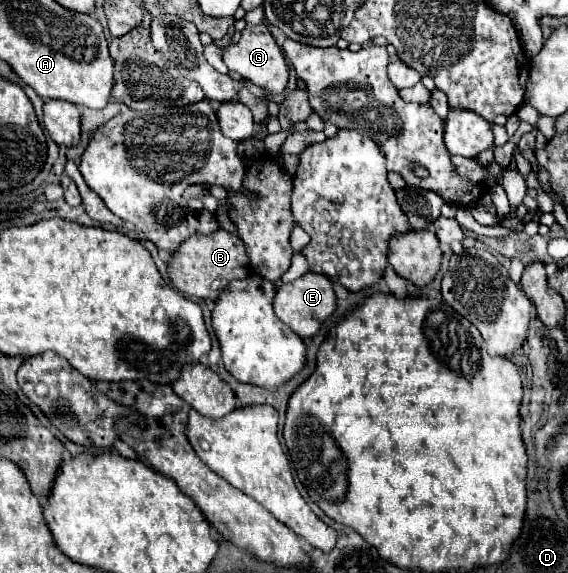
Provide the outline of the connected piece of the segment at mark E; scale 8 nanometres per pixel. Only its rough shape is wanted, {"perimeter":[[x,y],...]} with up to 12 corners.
{"perimeter":[[307,272],[283,284],[275,314],[301,338],[335,312],[333,284]]}

